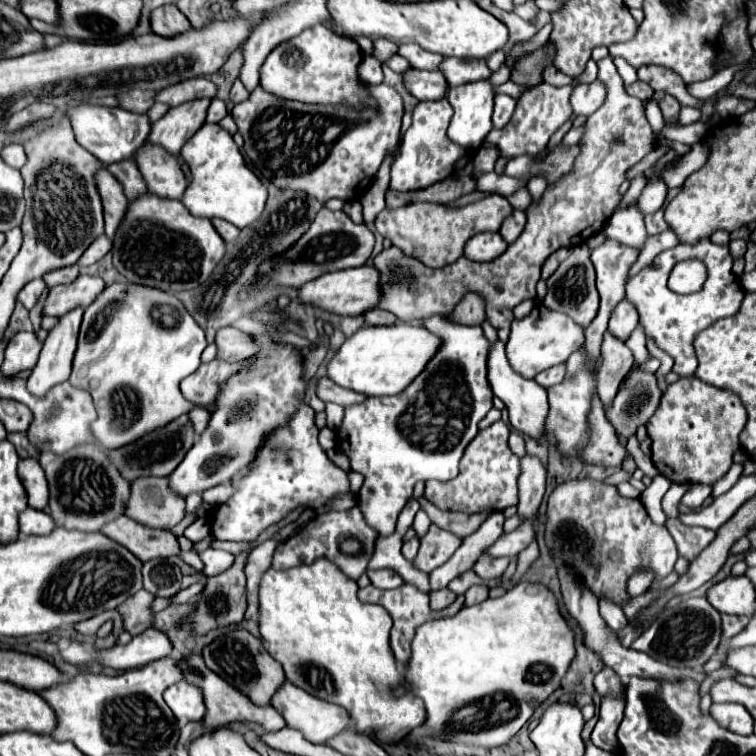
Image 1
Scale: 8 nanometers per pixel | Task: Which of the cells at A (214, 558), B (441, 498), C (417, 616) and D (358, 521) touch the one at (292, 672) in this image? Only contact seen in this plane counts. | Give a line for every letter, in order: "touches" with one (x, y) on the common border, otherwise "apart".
A: apart
B: apart
C: touches (390, 620)
D: touches (314, 561)

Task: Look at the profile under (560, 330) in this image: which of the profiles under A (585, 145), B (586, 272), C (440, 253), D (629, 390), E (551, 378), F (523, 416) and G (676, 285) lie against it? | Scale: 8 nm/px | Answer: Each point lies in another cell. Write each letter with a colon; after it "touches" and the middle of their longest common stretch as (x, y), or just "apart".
A: touches (509, 330)
B: touches (565, 315)
C: apart
D: apart
E: touches (547, 368)
F: touches (512, 367)
G: apart

